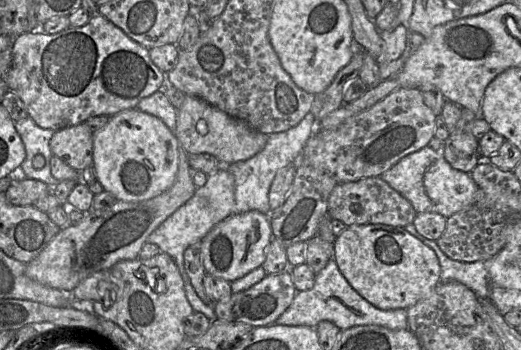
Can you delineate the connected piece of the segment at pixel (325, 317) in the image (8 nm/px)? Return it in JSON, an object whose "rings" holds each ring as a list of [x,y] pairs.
{"rings":[[[333,258],[316,275],[314,287],[297,291],[290,307],[277,319],[276,324],[288,326],[309,326],[316,328],[320,322],[329,321],[341,331],[358,326],[380,326],[393,331],[408,329],[407,311],[403,309],[384,311],[373,306],[354,290],[340,272]]]}

